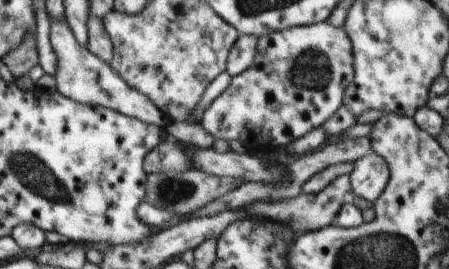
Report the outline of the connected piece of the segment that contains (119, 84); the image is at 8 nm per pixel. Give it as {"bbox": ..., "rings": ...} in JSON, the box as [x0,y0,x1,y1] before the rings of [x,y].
{"bbox":[50,17,170,127],"rings":[[[65,17],[50,22],[50,42],[59,62],[57,73],[54,75],[59,93],[72,98],[74,101],[101,105],[160,127],[167,127],[170,124],[161,110],[145,98],[142,92],[130,87],[110,63],[97,58],[88,47],[83,48],[77,42]]]}

